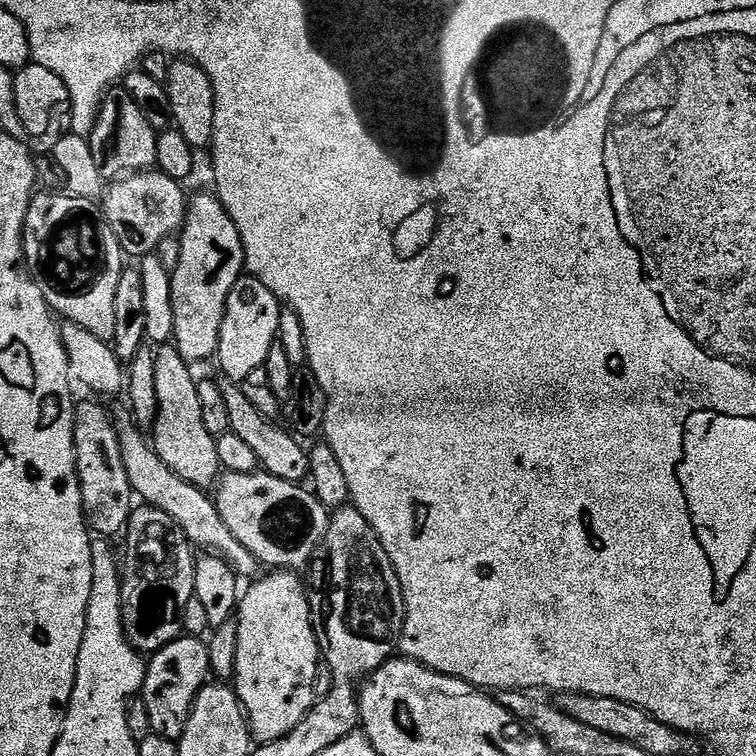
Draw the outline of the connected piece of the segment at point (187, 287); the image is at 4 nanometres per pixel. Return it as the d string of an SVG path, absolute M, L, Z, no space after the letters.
M200 192L196 197L193 195L188 201L188 213L178 236L182 258L178 258L178 266L171 272L174 302L172 340L182 358L193 366L199 365L199 360L211 361L215 357L230 290L234 290L245 271L244 247L238 226L234 226L219 196L208 192Z

